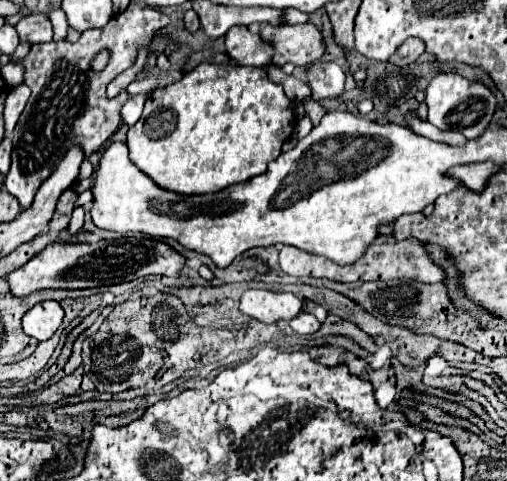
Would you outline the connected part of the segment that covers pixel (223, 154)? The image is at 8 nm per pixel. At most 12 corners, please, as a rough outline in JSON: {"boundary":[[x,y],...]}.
{"boundary":[[205,62],[127,132],[157,186],[263,174],[295,104],[263,68]]}

